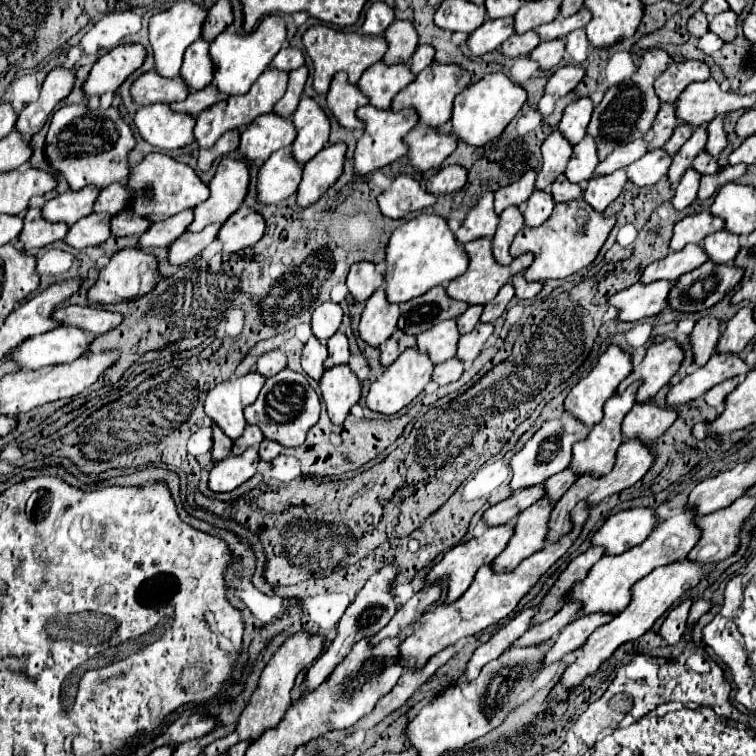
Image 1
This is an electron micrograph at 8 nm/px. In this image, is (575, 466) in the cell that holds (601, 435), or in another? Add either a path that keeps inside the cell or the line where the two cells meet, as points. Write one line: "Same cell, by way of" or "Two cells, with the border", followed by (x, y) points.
Same cell, by way of (607, 441)

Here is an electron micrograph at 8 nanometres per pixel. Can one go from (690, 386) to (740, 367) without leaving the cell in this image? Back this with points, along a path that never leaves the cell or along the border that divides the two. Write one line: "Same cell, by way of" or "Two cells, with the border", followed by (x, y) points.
Same cell, by way of (717, 371), (726, 369)

